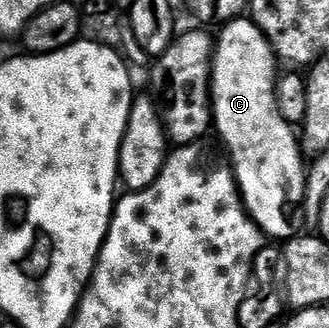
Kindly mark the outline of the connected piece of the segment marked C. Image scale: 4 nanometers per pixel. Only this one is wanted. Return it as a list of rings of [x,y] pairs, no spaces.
[[[240,17],[237,19],[232,19],[230,23],[222,24],[220,31],[223,31],[223,32],[220,33],[219,39],[218,39],[218,35],[217,35],[217,42],[214,44],[214,47],[213,47],[213,62],[211,65],[211,102],[213,104],[213,127],[214,127],[214,130],[216,132],[219,130],[219,135],[221,138],[223,138],[224,145],[227,146],[228,152],[226,151],[226,154],[229,156],[229,162],[230,162],[230,164],[235,172],[235,181],[236,181],[236,183],[239,184],[239,193],[243,197],[243,206],[247,208],[247,213],[248,213],[248,215],[250,215],[251,220],[253,220],[254,223],[256,223],[257,226],[263,231],[264,236],[266,236],[266,238],[268,240],[279,241],[279,240],[275,240],[275,239],[281,239],[280,241],[288,241],[288,240],[294,239],[294,237],[298,236],[300,234],[300,231],[301,231],[301,212],[303,209],[303,199],[306,197],[306,181],[307,181],[308,168],[305,166],[305,162],[303,163],[302,153],[299,152],[299,147],[301,148],[300,140],[297,138],[297,135],[296,135],[297,140],[295,140],[295,135],[293,132],[291,132],[291,131],[294,131],[292,124],[287,123],[285,121],[285,117],[281,117],[281,113],[277,109],[277,97],[275,96],[275,85],[277,82],[277,70],[275,71],[275,63],[277,64],[276,53],[275,53],[274,49],[272,49],[272,47],[271,47],[271,42],[268,41],[266,39],[266,37],[264,37],[264,35],[261,33],[261,29],[259,28],[259,26],[257,26],[254,19],[252,19],[250,17]]]

